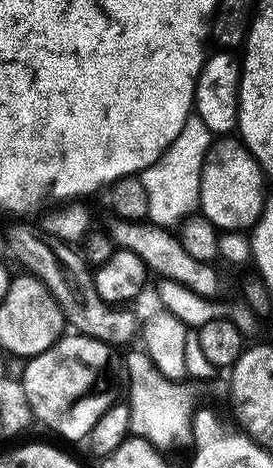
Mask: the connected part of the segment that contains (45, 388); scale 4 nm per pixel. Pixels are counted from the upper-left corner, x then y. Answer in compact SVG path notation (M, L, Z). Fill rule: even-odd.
M81 333L63 334L44 353L25 360L20 382L33 418L66 439L85 440L92 425L104 417L113 403L119 402L118 390L124 387L124 367L114 363L115 348L102 340Z

